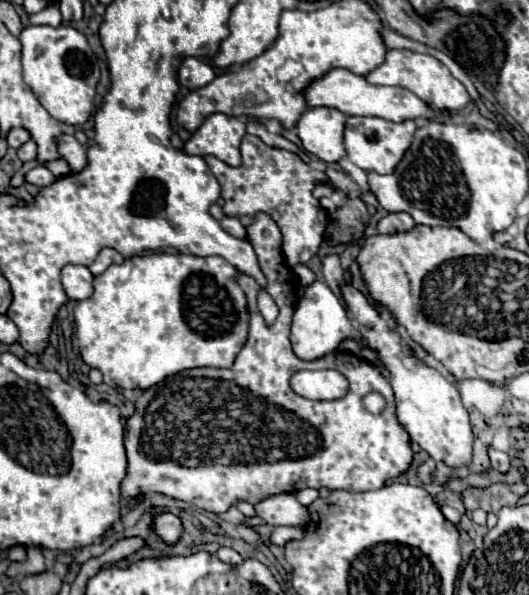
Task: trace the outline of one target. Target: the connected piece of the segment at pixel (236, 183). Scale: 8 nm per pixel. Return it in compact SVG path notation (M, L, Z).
M246 133L242 139L242 165L228 167L216 157L206 157L212 175L218 179L224 197L224 215L252 225L258 213L268 213L282 231L282 255L288 267L308 263L320 249L328 225L328 213L312 195L316 181L328 181L322 171L306 165L296 153L268 147L260 137Z

